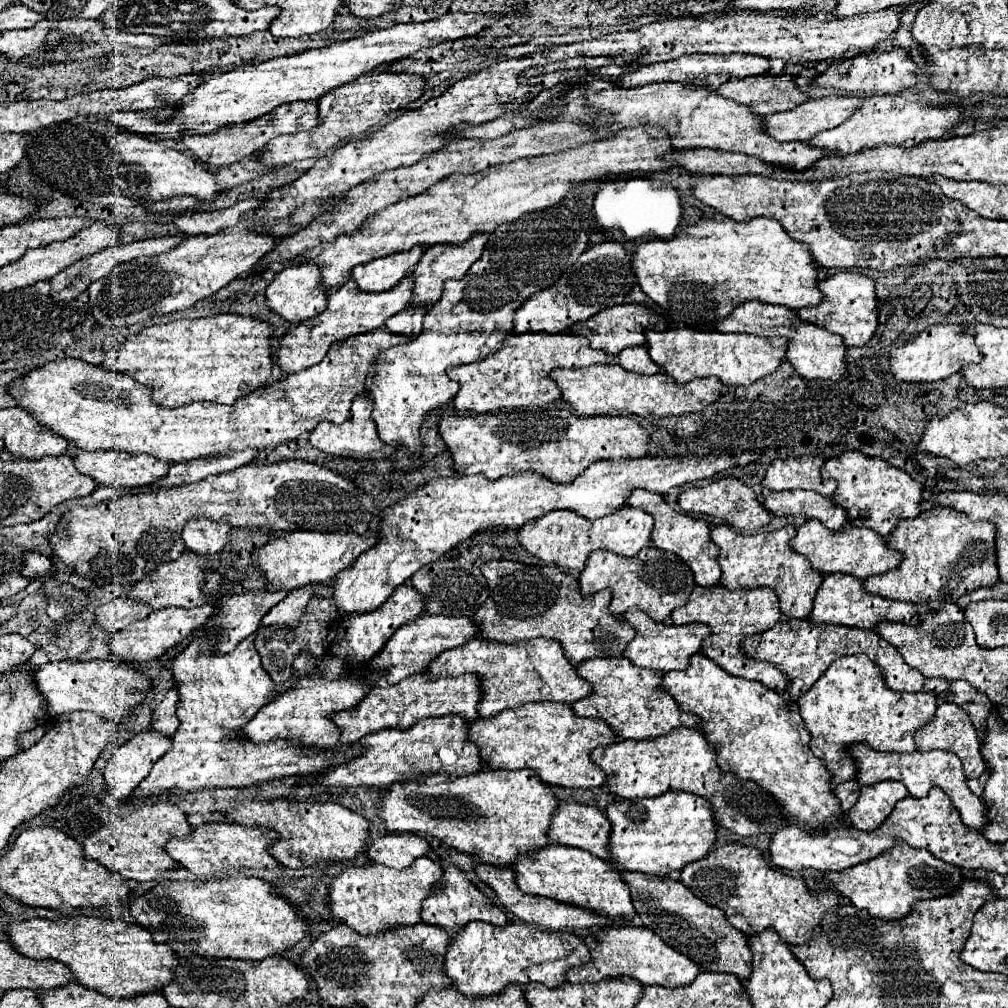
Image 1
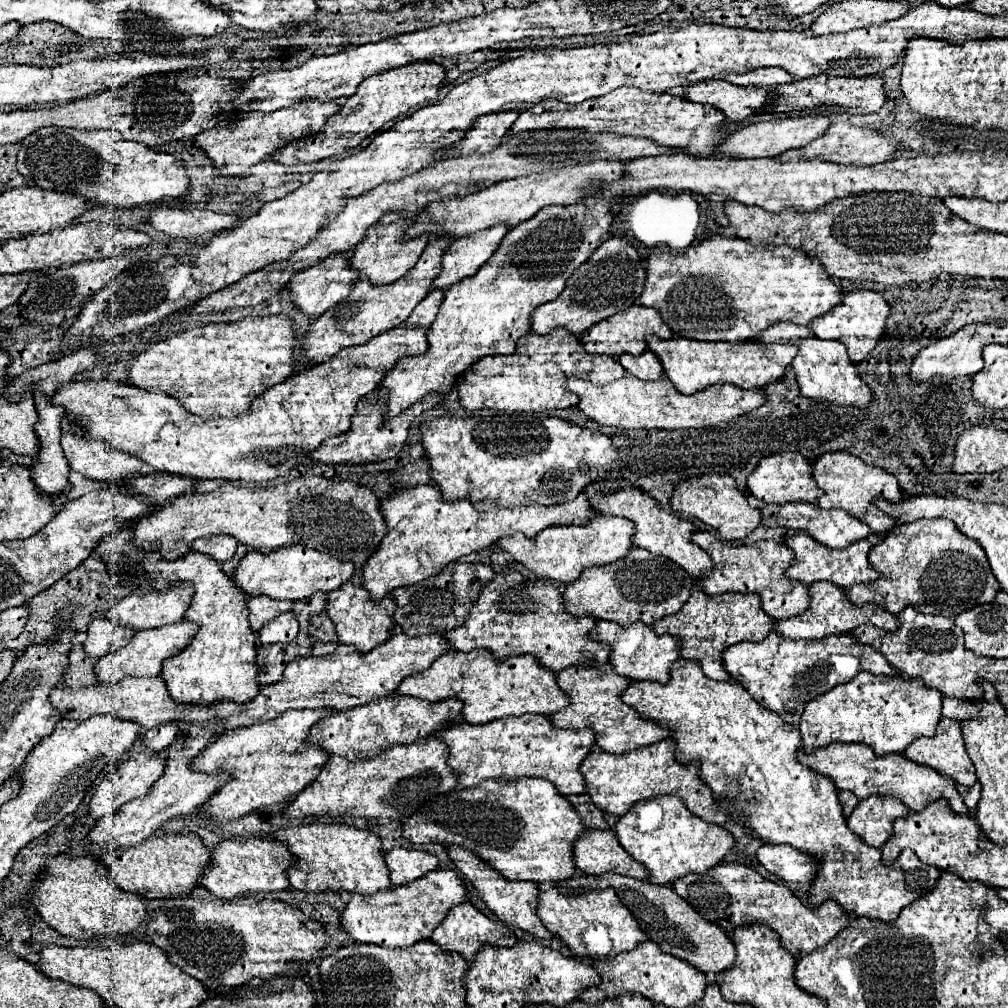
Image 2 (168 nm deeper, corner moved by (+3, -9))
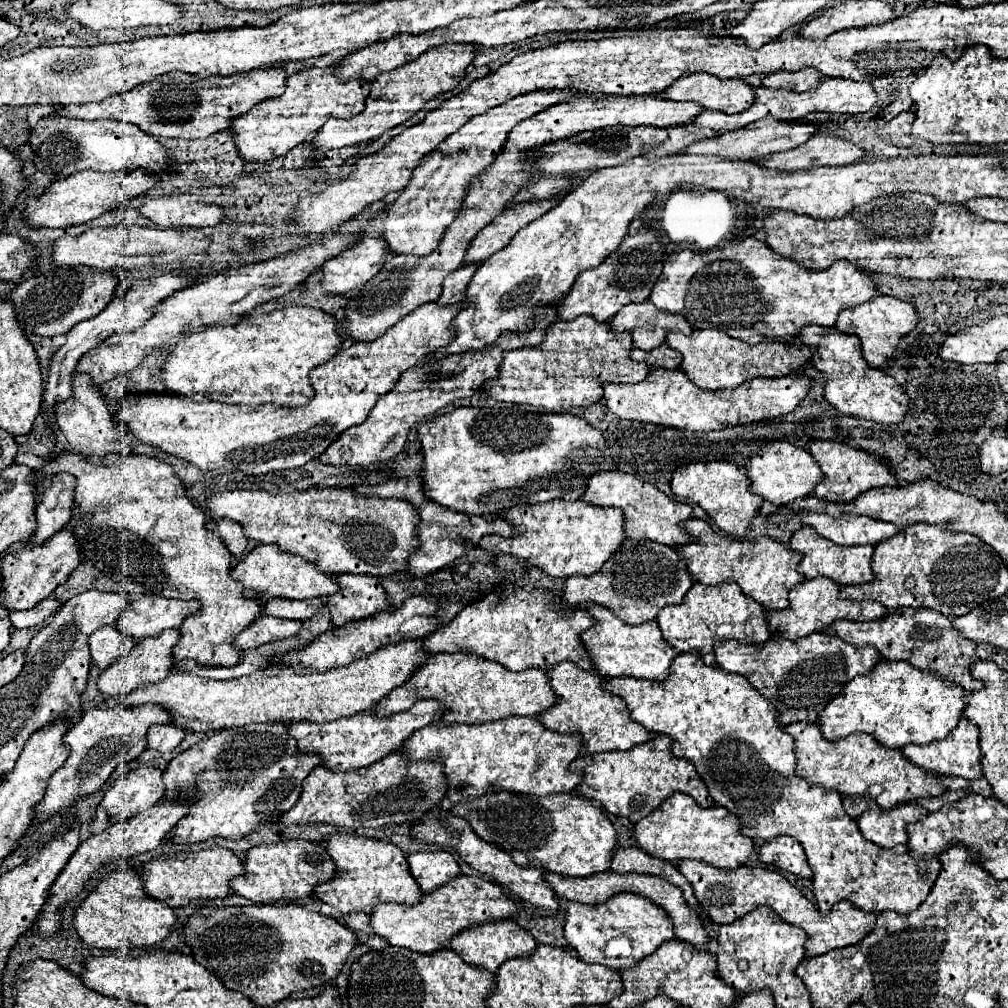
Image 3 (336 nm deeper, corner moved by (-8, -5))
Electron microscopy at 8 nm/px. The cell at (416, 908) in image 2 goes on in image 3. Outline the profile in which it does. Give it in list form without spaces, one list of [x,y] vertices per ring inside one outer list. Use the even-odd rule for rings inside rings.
[[[459,874],[455,876],[455,880],[443,884],[443,888],[423,894],[421,900],[413,906],[395,902],[377,904],[375,910],[369,914],[369,928],[373,930],[373,934],[385,938],[393,946],[403,946],[415,952],[431,954],[435,950],[449,948],[449,940],[457,932],[481,922],[511,918],[513,912],[515,904],[499,884],[485,880],[481,876]]]

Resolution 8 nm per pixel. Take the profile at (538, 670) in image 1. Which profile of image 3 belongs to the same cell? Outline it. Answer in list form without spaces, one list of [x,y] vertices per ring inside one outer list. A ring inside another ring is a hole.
[[[455,652],[455,654],[431,654],[429,660],[403,684],[393,688],[373,710],[379,716],[389,716],[411,708],[421,698],[433,698],[441,702],[447,712],[445,724],[479,724],[495,722],[507,716],[537,716],[557,704],[557,696],[549,684],[545,670],[533,666],[521,672],[511,672],[497,662],[489,662],[477,654]]]

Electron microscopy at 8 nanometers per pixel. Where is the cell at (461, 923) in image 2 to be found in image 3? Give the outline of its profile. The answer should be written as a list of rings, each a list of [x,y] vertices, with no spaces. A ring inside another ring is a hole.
[[[497,920],[497,922],[483,922],[479,926],[471,926],[459,934],[455,934],[451,938],[451,950],[455,950],[467,964],[485,968],[489,972],[497,972],[497,968],[515,956],[527,956],[531,950],[535,950],[535,940],[533,936],[523,930],[519,924],[515,924],[513,920]]]

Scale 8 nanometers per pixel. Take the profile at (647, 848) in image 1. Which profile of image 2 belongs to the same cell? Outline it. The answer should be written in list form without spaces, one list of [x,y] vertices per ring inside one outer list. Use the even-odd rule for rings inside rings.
[[[656,796],[650,800],[642,800],[632,806],[616,824],[616,836],[622,848],[640,864],[648,868],[648,874],[654,884],[674,882],[690,872],[704,874],[712,866],[720,864],[722,858],[734,846],[734,836],[726,828],[718,824],[710,824],[698,816],[694,816],[678,796]],[[646,806],[646,830],[640,832],[640,812]]]

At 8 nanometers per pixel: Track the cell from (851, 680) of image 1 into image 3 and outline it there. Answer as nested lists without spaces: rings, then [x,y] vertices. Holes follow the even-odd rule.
[[[883,660],[869,674],[855,676],[821,712],[819,728],[825,740],[839,740],[853,732],[865,732],[887,748],[903,748],[911,742],[927,744],[945,738],[965,710],[965,692],[957,684],[923,672],[907,662]]]

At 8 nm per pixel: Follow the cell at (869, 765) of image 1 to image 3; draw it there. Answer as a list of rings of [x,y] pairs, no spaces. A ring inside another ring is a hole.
[[[797,722],[783,728],[795,738],[795,756],[797,756],[797,772],[799,776],[819,784],[823,788],[837,790],[839,794],[855,794],[875,800],[881,808],[889,810],[899,804],[913,802],[917,798],[941,796],[945,792],[943,784],[939,784],[941,776],[935,772],[927,772],[913,762],[909,762],[901,750],[891,750],[881,746],[869,734],[855,732],[847,738],[829,742],[821,736],[819,724]]]

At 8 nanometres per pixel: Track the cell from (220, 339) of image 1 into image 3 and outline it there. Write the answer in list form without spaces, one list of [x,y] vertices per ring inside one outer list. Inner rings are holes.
[[[291,306],[291,308],[283,308],[283,310],[275,310],[275,312],[269,312],[269,314],[261,314],[261,316],[249,318],[247,322],[241,322],[241,324],[235,324],[235,326],[207,326],[203,332],[181,336],[177,346],[167,354],[167,358],[165,358],[163,366],[161,366],[161,376],[163,376],[163,382],[165,382],[169,392],[193,398],[195,401],[219,400],[219,402],[237,404],[237,406],[261,406],[261,404],[267,404],[267,402],[271,402],[275,406],[303,406],[303,404],[307,404],[313,398],[313,390],[311,390],[311,384],[309,384],[311,368],[331,360],[339,346],[341,346],[341,336],[337,334],[337,320],[335,318],[331,318],[325,312],[315,310],[315,308]]]

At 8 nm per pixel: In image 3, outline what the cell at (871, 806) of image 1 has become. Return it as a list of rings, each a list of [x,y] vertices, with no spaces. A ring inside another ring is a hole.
[[[903,804],[891,810],[869,808],[857,818],[861,834],[883,848],[893,848],[897,844],[907,844],[907,824],[917,822],[927,814],[919,804]]]

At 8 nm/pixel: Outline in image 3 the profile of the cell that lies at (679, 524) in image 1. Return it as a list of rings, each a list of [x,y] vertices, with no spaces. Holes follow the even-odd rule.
[[[597,472],[591,476],[591,484],[587,486],[587,492],[583,494],[583,500],[589,504],[599,506],[619,506],[625,512],[625,534],[633,540],[655,540],[665,546],[681,548],[689,544],[691,536],[681,528],[685,520],[691,518],[693,510],[687,502],[673,500],[665,496],[659,488],[655,488],[649,482],[643,482],[635,478],[633,474],[625,472]]]

